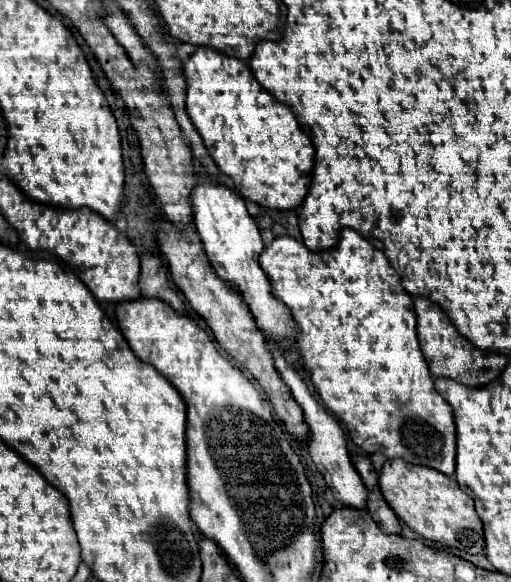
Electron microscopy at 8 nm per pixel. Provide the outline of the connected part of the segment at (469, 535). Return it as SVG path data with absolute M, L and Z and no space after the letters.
M395 459L383 465L379 481L381 481L379 487L389 507L419 537L443 543L447 547L469 551L471 555L483 553L485 549L483 523L475 511L473 499L459 489L455 477L443 475L429 467L411 465L407 461Z

